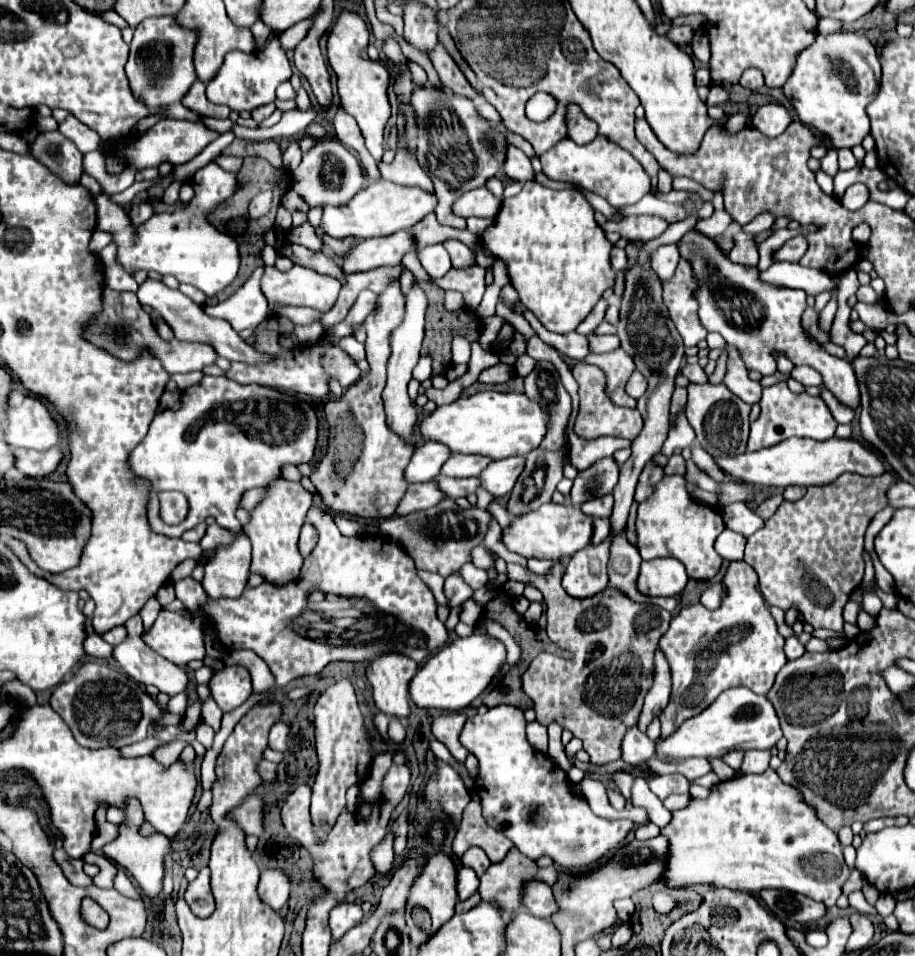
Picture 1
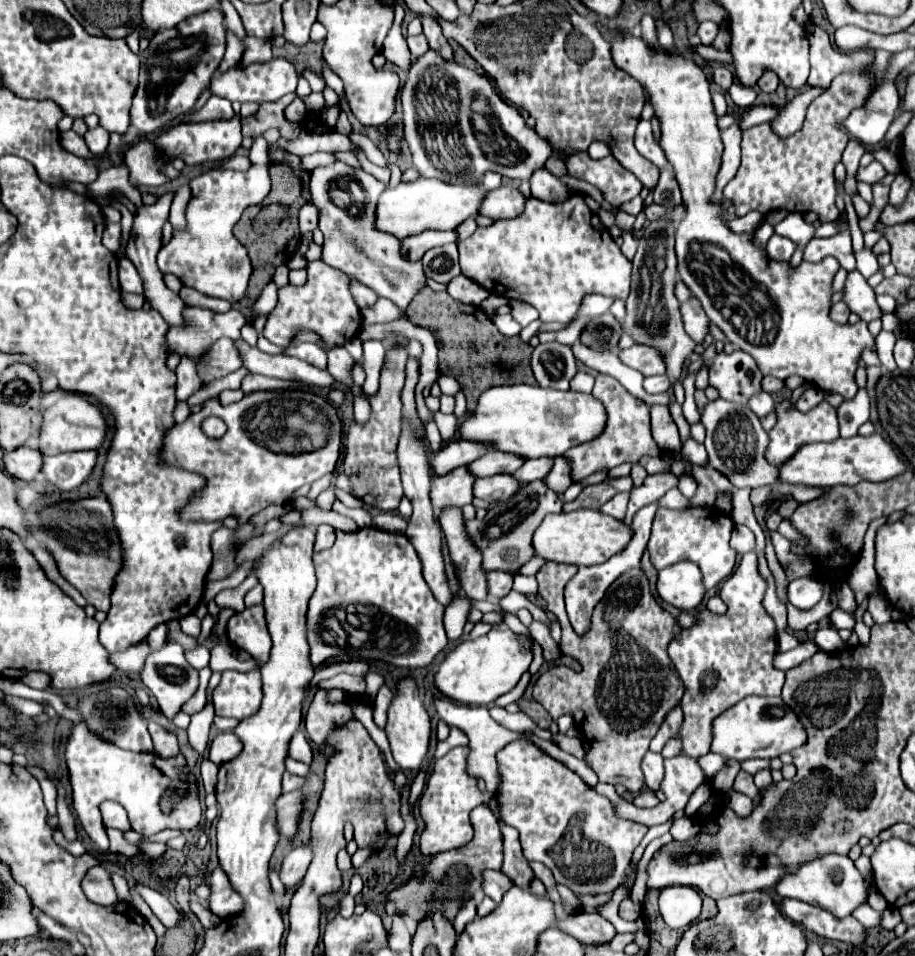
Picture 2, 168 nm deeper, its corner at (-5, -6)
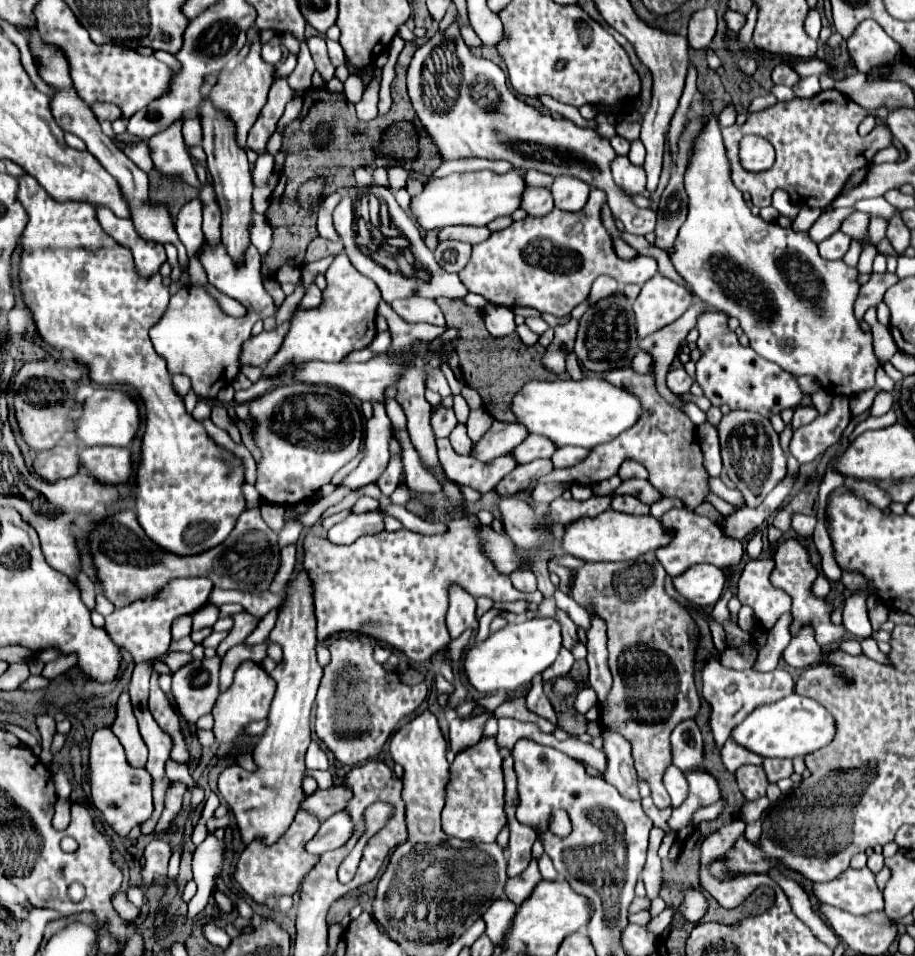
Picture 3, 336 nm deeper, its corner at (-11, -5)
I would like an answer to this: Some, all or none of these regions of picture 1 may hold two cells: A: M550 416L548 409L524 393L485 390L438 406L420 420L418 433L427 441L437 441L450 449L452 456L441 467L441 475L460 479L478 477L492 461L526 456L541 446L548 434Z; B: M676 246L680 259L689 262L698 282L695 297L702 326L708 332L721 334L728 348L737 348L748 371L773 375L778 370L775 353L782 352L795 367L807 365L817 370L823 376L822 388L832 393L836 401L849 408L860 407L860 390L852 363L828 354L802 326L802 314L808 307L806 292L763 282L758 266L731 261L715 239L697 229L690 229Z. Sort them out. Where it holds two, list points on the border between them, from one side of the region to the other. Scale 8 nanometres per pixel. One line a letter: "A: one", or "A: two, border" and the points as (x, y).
A: two, border (452, 453), (480, 454), (488, 456), (492, 460)
B: one

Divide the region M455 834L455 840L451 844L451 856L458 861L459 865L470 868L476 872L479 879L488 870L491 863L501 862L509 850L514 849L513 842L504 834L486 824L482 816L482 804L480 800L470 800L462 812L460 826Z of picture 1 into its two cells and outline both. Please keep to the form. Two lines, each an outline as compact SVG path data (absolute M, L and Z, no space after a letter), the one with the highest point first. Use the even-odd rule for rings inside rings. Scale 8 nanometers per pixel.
M470 800L462 812L460 826L451 844L451 856L459 861L469 848L484 850L491 863L501 862L509 850L514 849L513 842L504 834L486 824L482 816L480 800Z
M478 847L469 848L469 850L465 851L465 854L462 854L458 864L475 871L479 879L482 878L482 875L485 874L486 870L491 866L487 854Z

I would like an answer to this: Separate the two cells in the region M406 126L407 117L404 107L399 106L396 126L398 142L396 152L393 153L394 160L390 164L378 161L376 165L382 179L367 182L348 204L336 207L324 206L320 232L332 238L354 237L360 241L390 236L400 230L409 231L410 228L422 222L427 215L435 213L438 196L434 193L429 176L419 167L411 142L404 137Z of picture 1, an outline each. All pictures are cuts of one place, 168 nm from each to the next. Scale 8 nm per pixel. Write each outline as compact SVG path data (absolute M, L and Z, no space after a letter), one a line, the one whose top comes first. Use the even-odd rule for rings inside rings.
M399 106L397 116L397 135L398 142L396 152L393 153L394 160L390 164L382 161L376 163L382 179L393 181L404 186L419 186L423 190L434 193L433 183L429 176L419 167L416 153L411 142L404 137L407 126L407 117L404 107Z
M379 179L367 182L348 204L336 207L324 206L320 232L332 238L354 237L358 241L390 236L400 230L409 231L410 228L422 222L427 215L434 214L437 204L438 196L419 186L404 186Z

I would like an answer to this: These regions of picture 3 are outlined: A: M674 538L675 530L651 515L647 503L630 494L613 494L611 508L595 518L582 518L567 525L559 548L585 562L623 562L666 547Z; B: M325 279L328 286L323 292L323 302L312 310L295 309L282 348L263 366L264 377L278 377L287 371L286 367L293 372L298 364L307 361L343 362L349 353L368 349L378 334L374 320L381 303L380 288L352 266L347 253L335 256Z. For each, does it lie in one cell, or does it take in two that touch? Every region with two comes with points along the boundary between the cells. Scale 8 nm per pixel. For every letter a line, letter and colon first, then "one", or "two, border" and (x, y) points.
A: two, border (610, 508), (632, 514), (649, 514)
B: one

